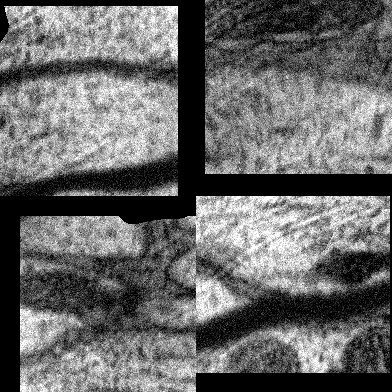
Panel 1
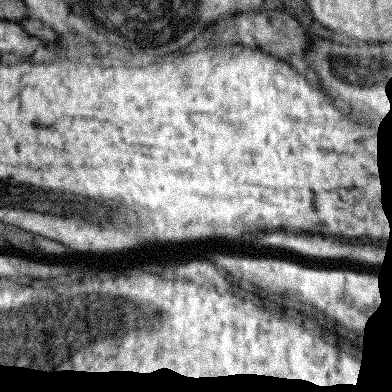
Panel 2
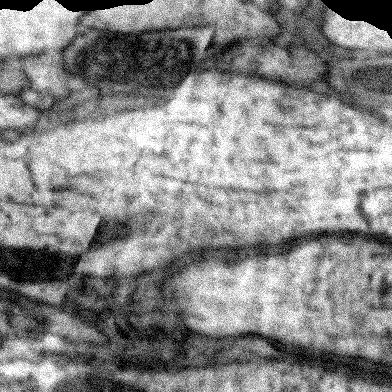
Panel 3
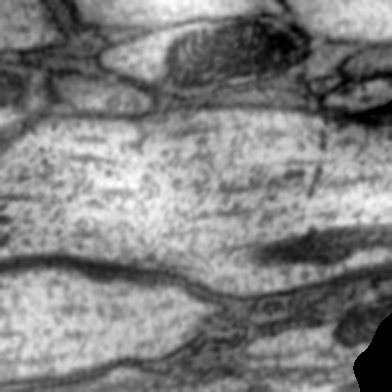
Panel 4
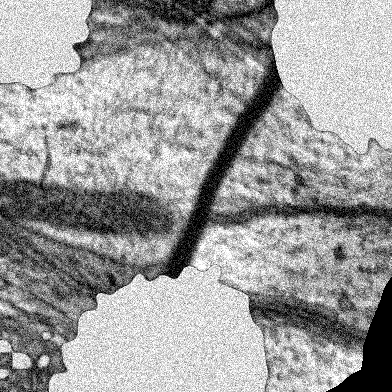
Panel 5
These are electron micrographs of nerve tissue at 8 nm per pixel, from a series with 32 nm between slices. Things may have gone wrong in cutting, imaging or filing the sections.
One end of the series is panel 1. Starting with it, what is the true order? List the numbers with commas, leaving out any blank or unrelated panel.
1, 4, 3, 2, 5

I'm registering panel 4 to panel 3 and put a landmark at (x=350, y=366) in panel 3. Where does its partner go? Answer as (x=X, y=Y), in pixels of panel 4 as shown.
(x=21, y=391)

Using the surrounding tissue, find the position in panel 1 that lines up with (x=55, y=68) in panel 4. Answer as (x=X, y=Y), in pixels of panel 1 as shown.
(x=124, y=280)

